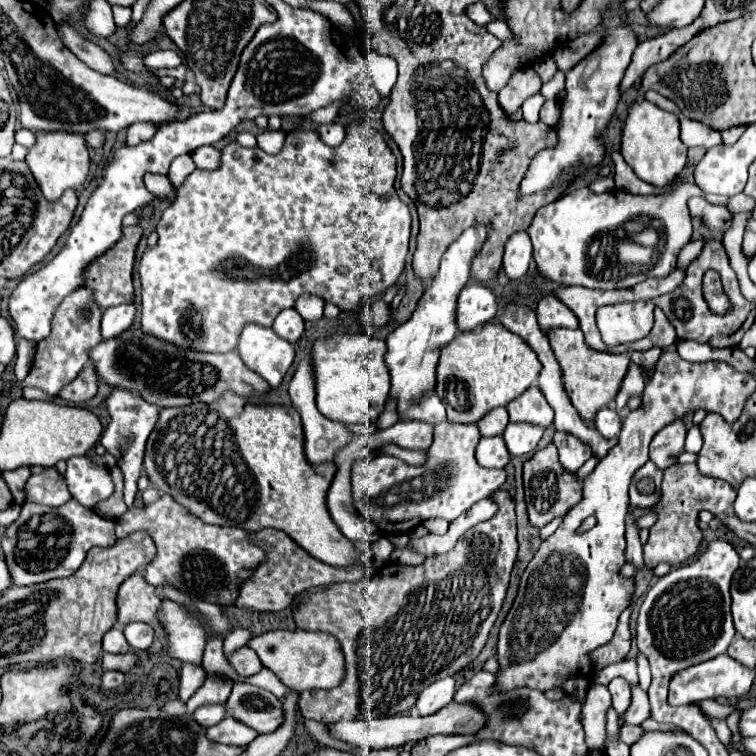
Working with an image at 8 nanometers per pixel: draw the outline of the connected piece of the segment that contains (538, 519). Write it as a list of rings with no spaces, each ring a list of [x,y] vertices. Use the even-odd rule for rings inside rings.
[[[554,443],[534,453],[524,463],[524,489],[526,489],[528,517],[534,527],[544,527],[552,519],[566,515],[566,511],[572,509],[582,499],[582,481],[576,477],[576,473],[570,473],[560,465]]]

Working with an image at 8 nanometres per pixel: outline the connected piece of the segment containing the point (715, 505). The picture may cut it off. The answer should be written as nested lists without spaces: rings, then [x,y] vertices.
[[[672,465],[670,469],[664,469],[664,481],[660,491],[660,501],[652,505],[650,509],[632,509],[636,519],[644,517],[648,513],[656,513],[658,519],[650,527],[650,537],[646,541],[644,549],[644,563],[648,569],[656,567],[658,563],[668,563],[672,567],[678,567],[686,563],[694,553],[700,551],[702,533],[696,525],[698,511],[708,509],[714,515],[724,515],[732,509],[732,501],[736,499],[736,491],[726,481],[714,481],[712,477],[704,477],[698,473],[694,465]]]

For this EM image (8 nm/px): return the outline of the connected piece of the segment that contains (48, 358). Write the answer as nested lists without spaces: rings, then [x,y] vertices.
[[[80,287],[74,293],[70,293],[68,297],[64,297],[64,301],[60,303],[60,307],[54,313],[52,333],[36,345],[34,363],[32,363],[26,379],[16,383],[16,387],[24,389],[28,385],[34,385],[34,387],[40,387],[52,395],[60,393],[60,389],[64,385],[68,385],[70,381],[74,381],[76,375],[82,371],[84,363],[88,361],[90,349],[102,341],[100,317],[102,317],[102,311],[92,301],[92,295],[88,293],[88,289]]]

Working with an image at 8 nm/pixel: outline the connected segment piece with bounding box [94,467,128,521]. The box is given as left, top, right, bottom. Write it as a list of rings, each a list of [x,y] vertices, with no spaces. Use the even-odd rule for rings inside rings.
[[[112,467],[112,469],[110,469],[110,477],[112,477],[114,483],[114,493],[112,493],[112,497],[108,497],[106,501],[98,503],[98,505],[94,507],[94,511],[100,513],[102,517],[114,521],[114,519],[118,519],[122,513],[126,513],[128,507],[126,507],[124,501],[122,501],[122,473],[120,473],[120,469],[118,469],[118,467]]]

